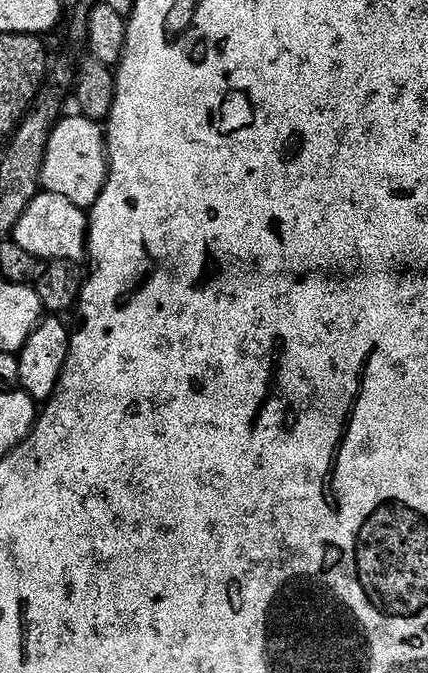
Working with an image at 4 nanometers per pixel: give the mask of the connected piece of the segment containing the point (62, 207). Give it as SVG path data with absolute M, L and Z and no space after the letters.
M41 191L39 196L32 199L30 206L26 206L26 214L18 218L18 226L10 236L18 246L22 246L22 250L26 250L26 254L34 254L41 262L77 262L76 260L80 259L83 261L88 247L88 217L85 209L74 206L70 198L62 198L62 194Z

